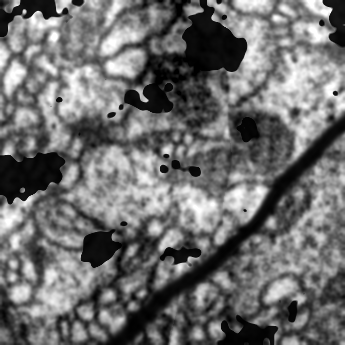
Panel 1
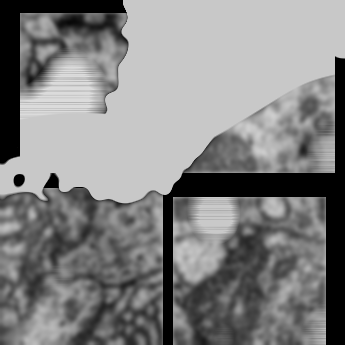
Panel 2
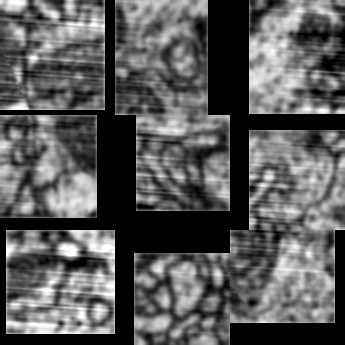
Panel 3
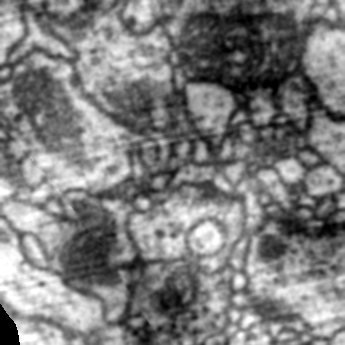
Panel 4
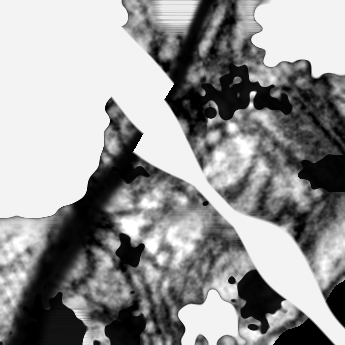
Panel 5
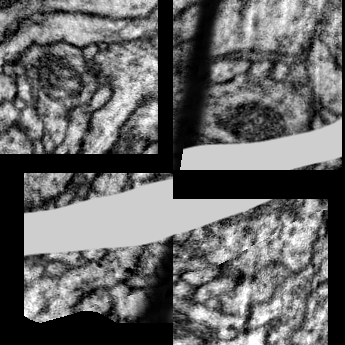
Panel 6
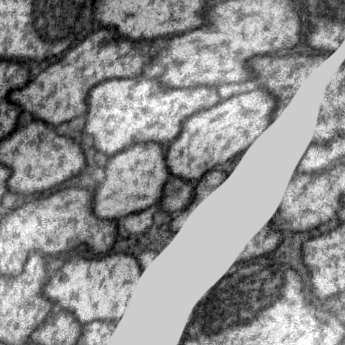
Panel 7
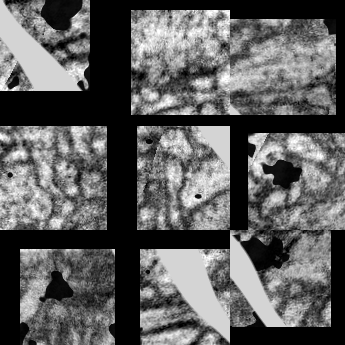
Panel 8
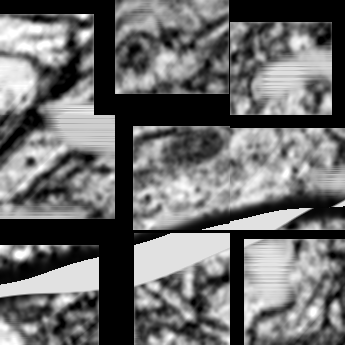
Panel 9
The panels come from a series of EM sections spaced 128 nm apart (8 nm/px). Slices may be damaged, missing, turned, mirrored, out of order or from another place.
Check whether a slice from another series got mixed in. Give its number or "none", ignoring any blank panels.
7

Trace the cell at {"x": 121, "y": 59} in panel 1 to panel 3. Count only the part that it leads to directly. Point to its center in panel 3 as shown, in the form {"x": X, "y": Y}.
{"x": 14, "y": 2}

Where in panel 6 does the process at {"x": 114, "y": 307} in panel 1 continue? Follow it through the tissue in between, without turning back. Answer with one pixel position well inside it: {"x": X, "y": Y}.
{"x": 132, "y": 301}

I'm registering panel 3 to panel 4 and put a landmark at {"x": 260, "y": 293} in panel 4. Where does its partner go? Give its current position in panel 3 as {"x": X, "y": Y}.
{"x": 274, "y": 13}

